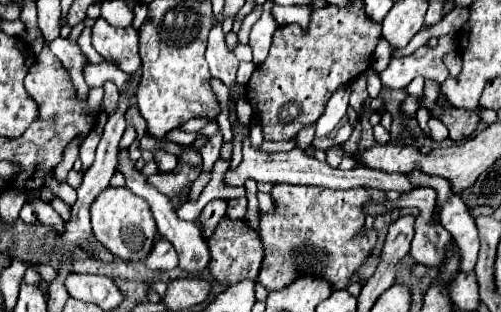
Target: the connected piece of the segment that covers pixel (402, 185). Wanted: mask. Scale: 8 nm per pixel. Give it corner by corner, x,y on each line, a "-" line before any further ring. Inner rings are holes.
249,136
243,141
243,161
225,173
225,185
229,187
243,187
247,179
253,181
267,181
267,183
293,183
293,185
319,185
319,187
333,187
333,189
349,189
349,187
375,187
375,189
393,189
399,193
409,193
417,185
409,181
403,173
385,173
365,167
355,167
349,171
333,169
327,161
317,161
309,157
303,149
293,149
289,153
261,153
253,149

